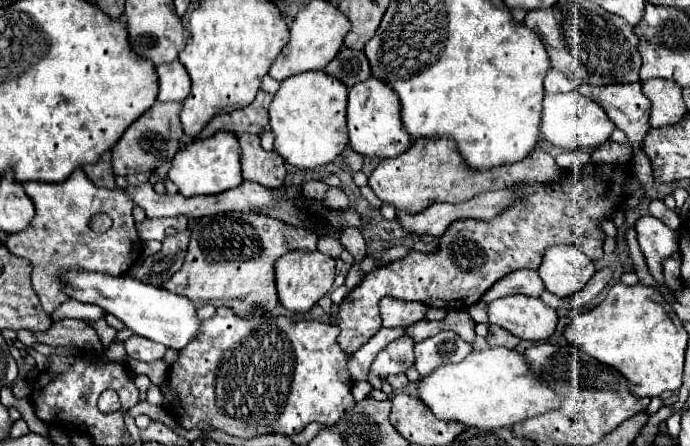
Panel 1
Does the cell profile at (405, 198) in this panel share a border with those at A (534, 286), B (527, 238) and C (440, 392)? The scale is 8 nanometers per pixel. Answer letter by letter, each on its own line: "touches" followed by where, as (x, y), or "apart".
A: apart
B: touches (546, 182)
C: apart

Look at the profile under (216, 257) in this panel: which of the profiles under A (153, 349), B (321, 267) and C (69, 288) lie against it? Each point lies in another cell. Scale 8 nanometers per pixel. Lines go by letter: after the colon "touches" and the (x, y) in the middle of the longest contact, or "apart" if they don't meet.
A: apart
B: touches (274, 270)
C: touches (180, 295)

